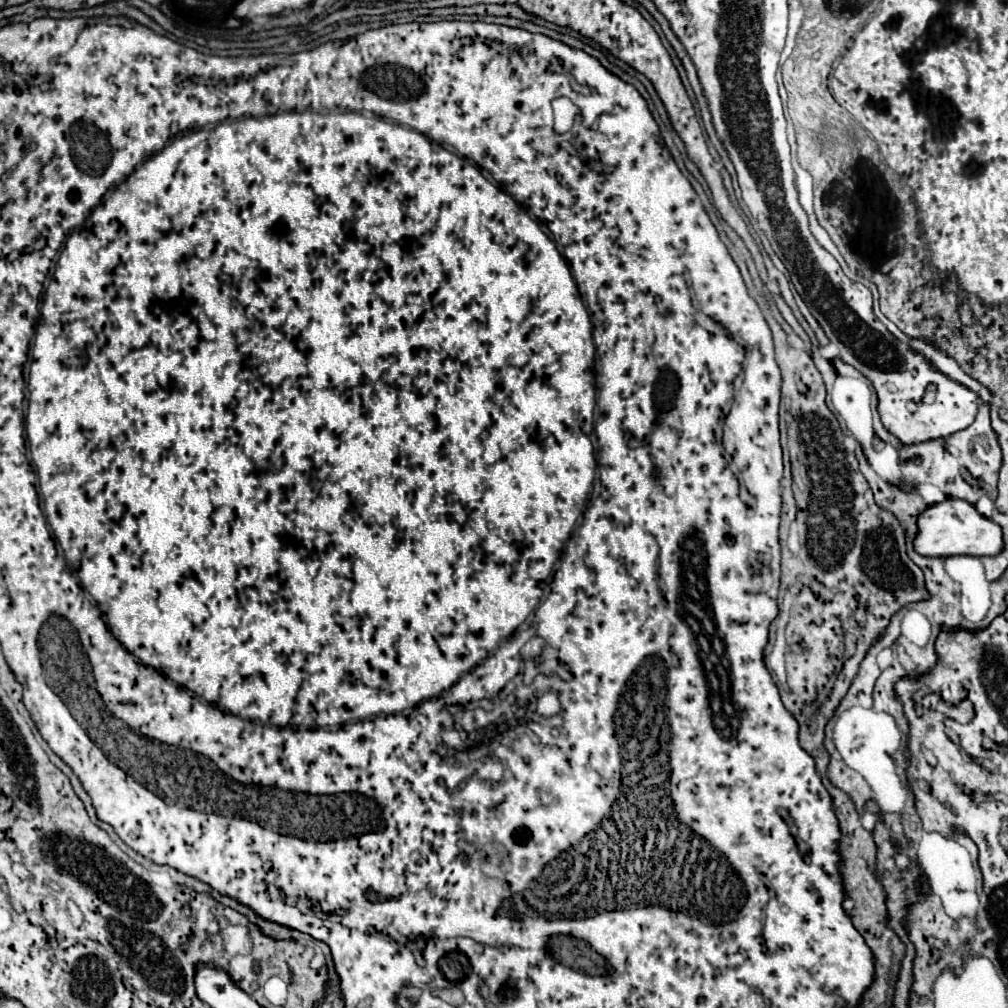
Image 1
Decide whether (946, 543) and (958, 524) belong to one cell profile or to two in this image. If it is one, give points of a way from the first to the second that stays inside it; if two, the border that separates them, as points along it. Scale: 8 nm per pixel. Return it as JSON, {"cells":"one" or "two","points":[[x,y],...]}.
{"cells":"one","points":[[951,534]]}

